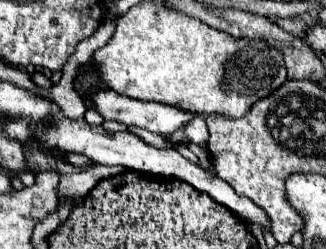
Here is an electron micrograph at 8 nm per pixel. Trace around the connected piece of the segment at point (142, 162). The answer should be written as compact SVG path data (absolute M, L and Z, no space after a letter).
M66 119L66 125L58 125L58 129L54 129L54 133L50 133L50 137L46 137L44 143L48 143L50 147L60 147L64 151L82 153L82 155L86 155L88 159L92 159L92 161L96 161L100 165L120 165L120 167L126 167L126 169L132 169L132 171L140 171L140 173L182 179L188 185L192 185L194 189L208 193L214 201L218 201L218 203L226 205L228 209L232 209L238 217L242 217L250 225L266 229L266 231L272 231L270 217L254 201L250 201L248 197L238 195L230 185L226 185L226 181L222 181L220 177L216 177L216 175L212 175L212 173L208 173L204 169L200 169L198 165L190 163L186 157L182 157L174 149L156 149L156 147L144 143L134 133L128 133L128 131L126 133L110 133L110 131L104 131L102 127L88 125L84 119L82 121Z

